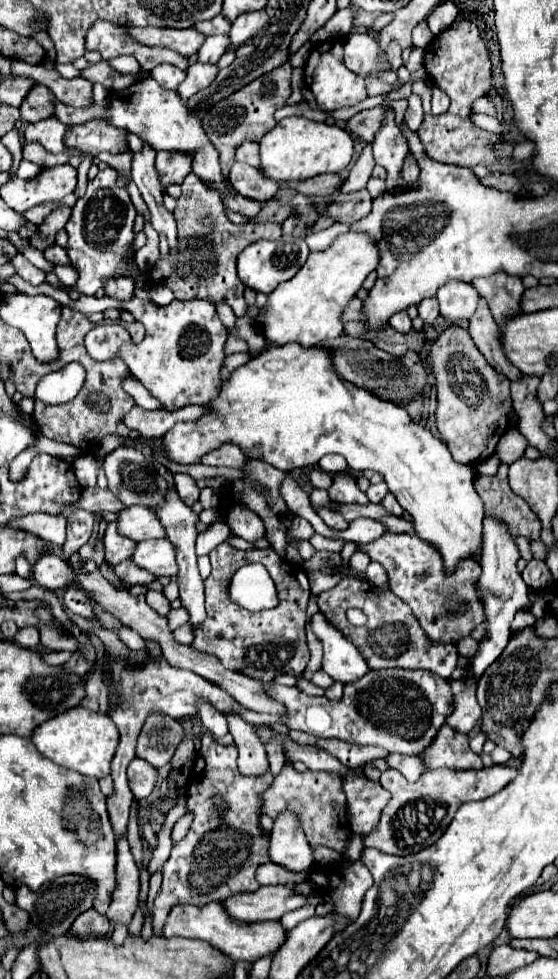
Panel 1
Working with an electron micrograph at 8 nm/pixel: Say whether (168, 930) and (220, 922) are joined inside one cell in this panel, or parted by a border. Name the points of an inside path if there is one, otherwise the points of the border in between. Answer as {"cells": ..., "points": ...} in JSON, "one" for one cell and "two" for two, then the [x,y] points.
{"cells":"one","points":[[194,925]]}

